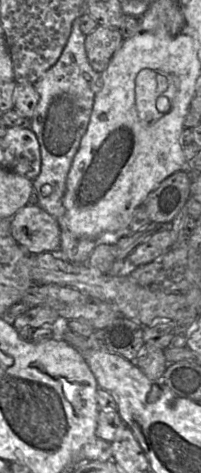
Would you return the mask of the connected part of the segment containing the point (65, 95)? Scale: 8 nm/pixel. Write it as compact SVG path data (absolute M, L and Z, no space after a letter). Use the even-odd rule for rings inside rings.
M81 16L73 21L70 36L58 61L33 84L39 100L35 113L29 121L29 128L38 139L41 154L41 170L32 181L38 196L38 206L58 221L61 230L60 248L56 252L50 253L70 263L85 264L96 246L102 243L114 245L115 234L98 238L76 238L66 225L63 197L67 175L87 130L95 96L102 87L101 73L91 67L87 58L86 35L80 29L80 18Z

